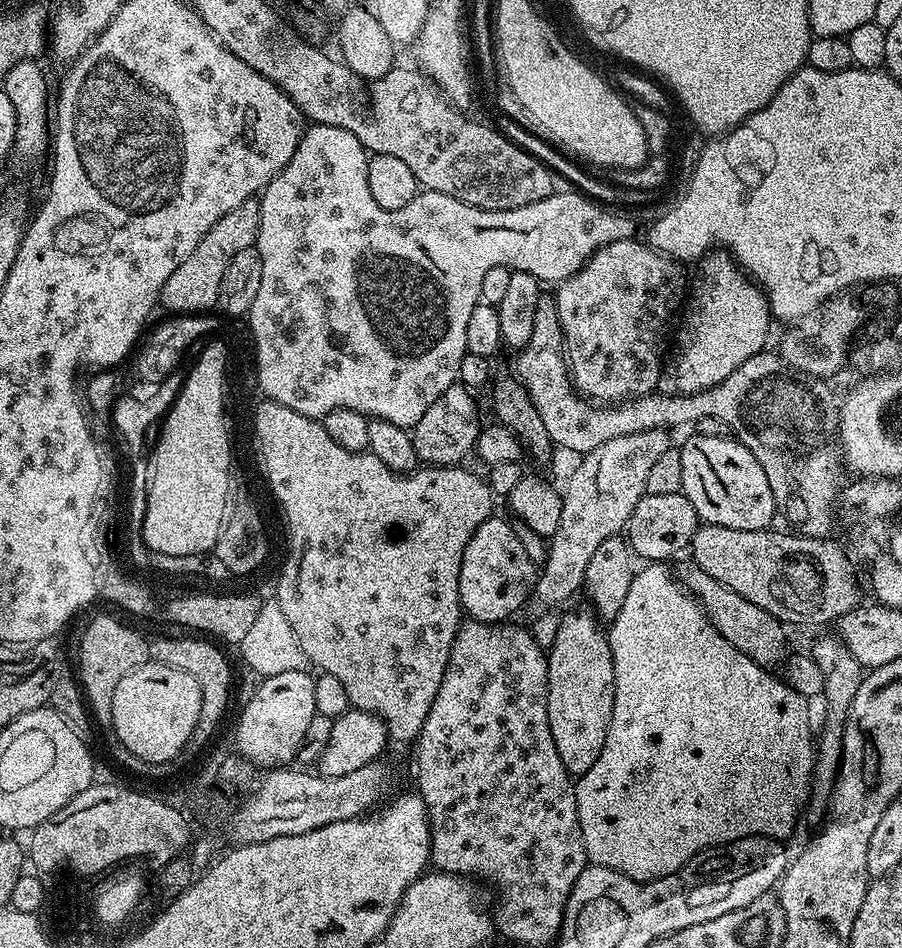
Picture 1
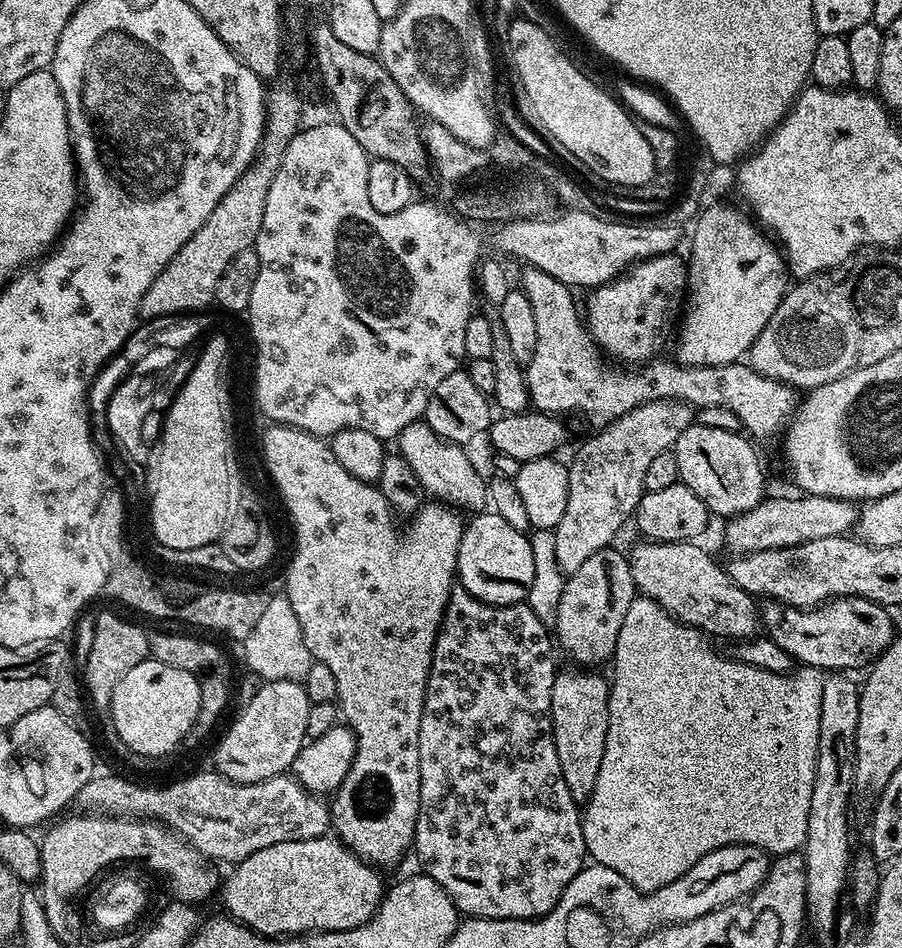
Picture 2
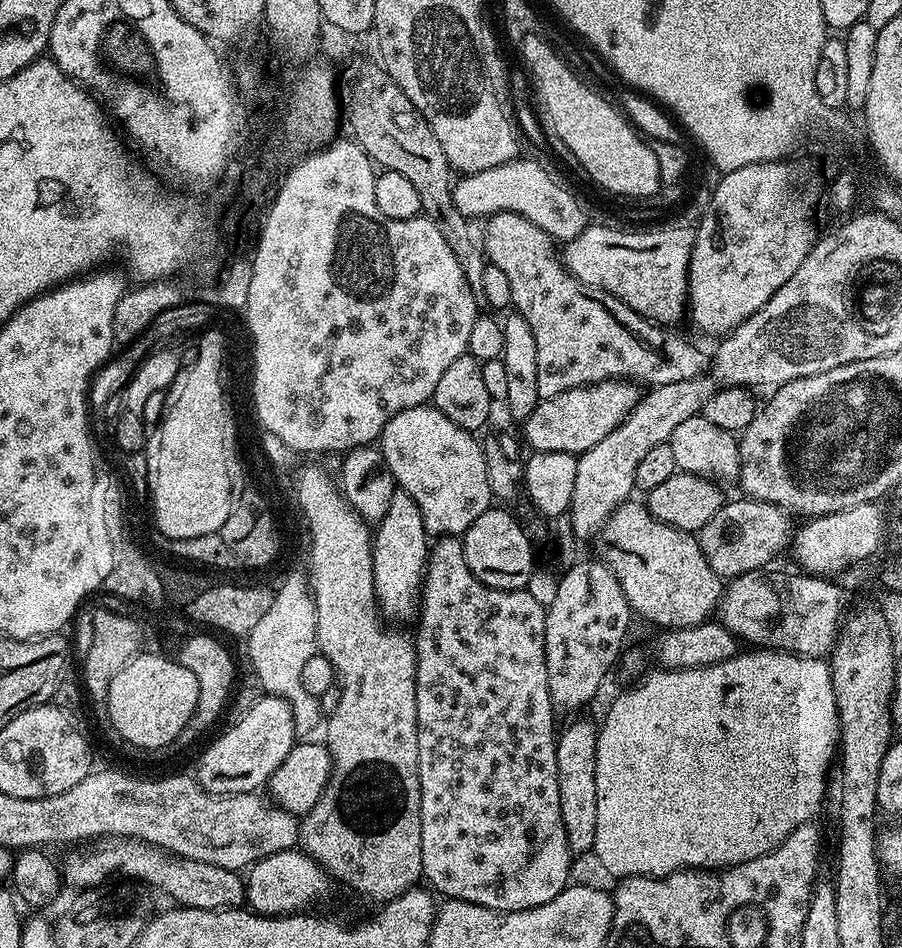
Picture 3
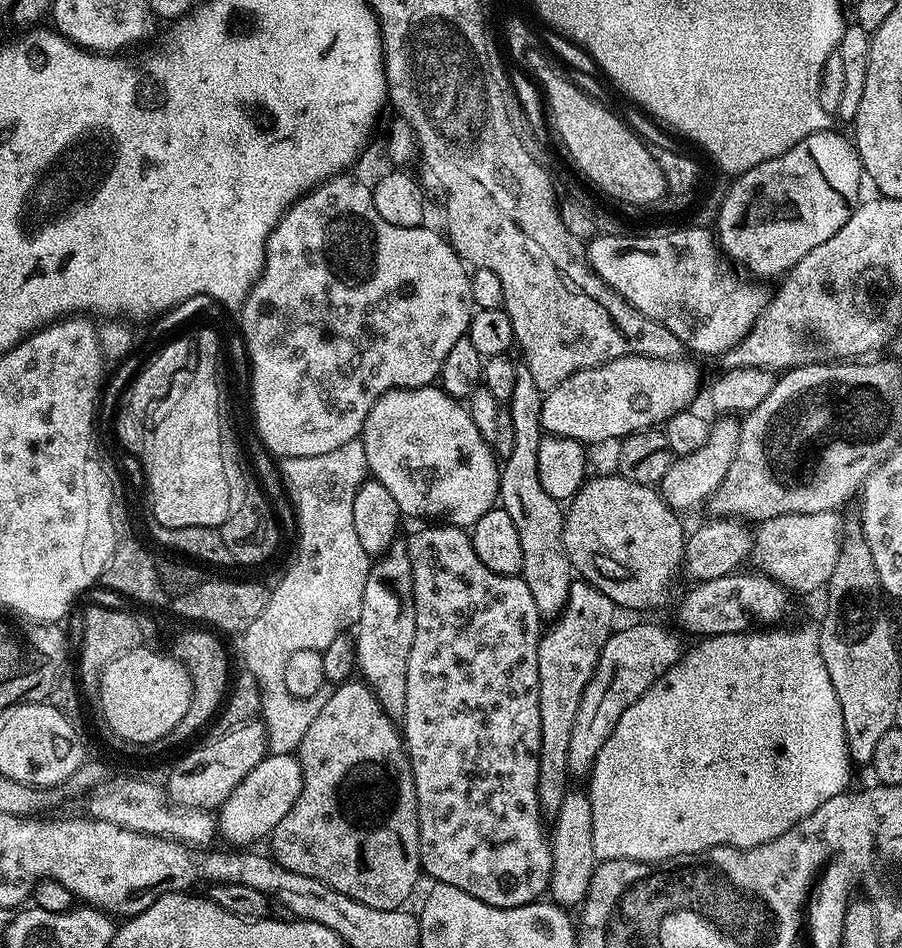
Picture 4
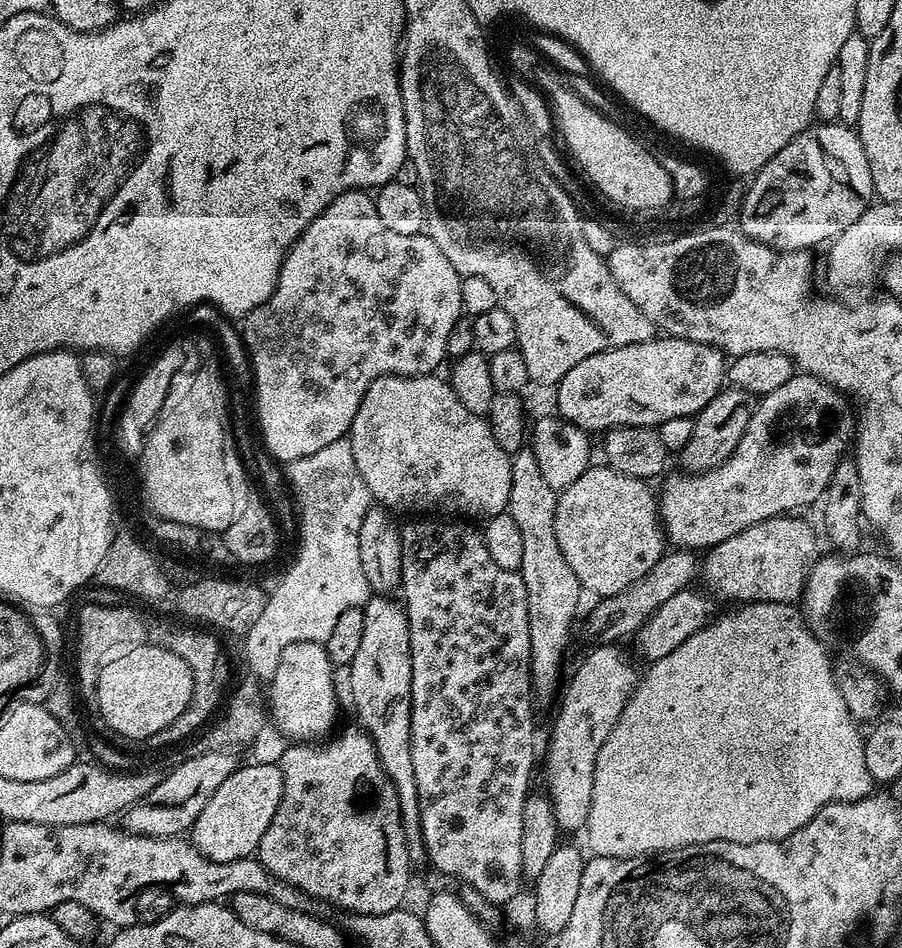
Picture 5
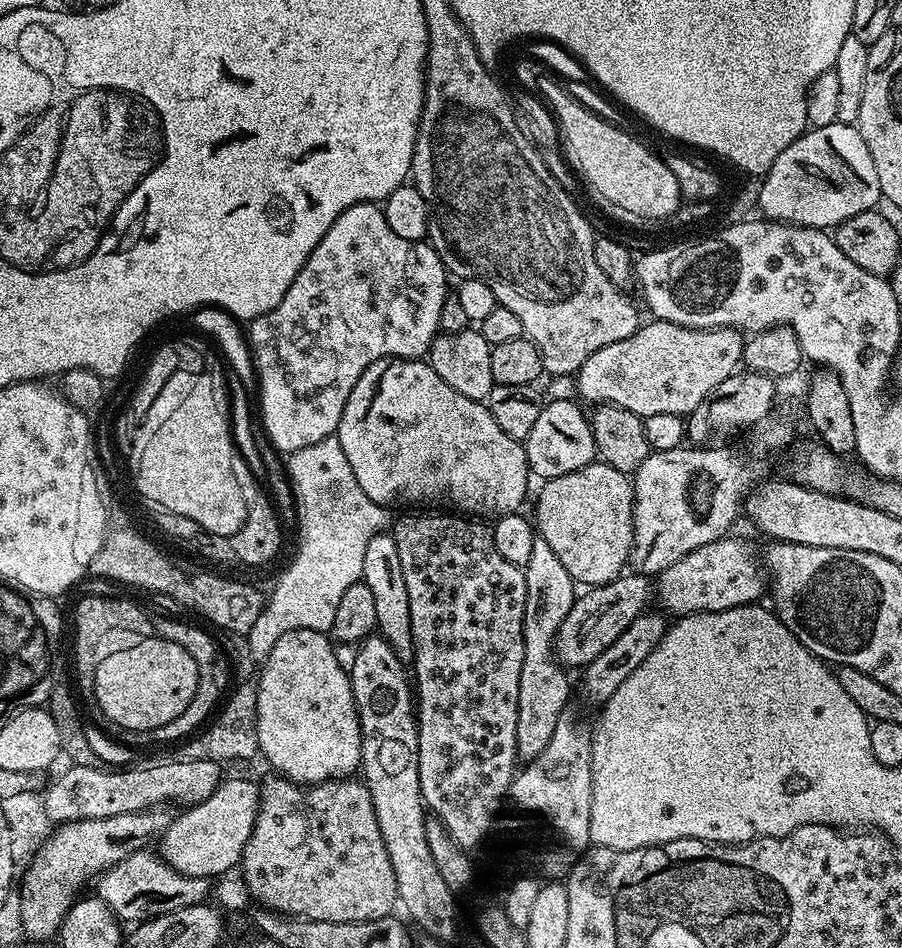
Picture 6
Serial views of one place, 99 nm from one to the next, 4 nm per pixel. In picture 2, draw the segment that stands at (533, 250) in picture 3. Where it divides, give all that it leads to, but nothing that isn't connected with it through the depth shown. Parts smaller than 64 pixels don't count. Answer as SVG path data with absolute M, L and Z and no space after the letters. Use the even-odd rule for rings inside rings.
M528 266L523 270L518 288L530 298L538 329L538 346L534 346L532 360L526 366L528 396L535 411L561 418L569 412L599 430L651 400L682 400L696 410L704 407L730 410L740 420L741 429L757 441L768 440L775 432L777 435L787 428L798 403L797 389L791 384L766 378L744 362L694 366L675 359L653 358L631 370L604 364L605 357L588 333L578 300L576 304L572 297L573 289L537 268Z

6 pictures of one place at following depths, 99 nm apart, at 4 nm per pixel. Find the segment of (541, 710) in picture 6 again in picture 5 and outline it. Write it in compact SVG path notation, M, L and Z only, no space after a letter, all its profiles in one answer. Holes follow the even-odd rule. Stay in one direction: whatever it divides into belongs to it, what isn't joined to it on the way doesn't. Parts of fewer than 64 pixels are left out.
M526 446L512 456L510 498L506 511L514 518L522 533L522 566L519 573L528 595L532 691L535 699L544 704L550 703L556 687L557 692L561 687L560 671L564 668L564 651L568 648L572 623L576 620L582 597L578 578L574 570L570 570L570 562L566 562L554 534L557 495L557 489L552 488L546 478L542 478L542 470L538 470L538 458L534 458L531 447Z

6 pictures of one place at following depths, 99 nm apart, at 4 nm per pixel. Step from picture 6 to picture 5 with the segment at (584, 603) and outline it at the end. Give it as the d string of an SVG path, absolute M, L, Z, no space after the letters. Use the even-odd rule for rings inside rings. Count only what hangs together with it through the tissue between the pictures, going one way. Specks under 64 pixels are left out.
M679 548L665 551L663 558L656 563L654 570L650 570L632 588L627 588L622 594L606 596L595 601L592 613L588 616L588 632L592 636L600 637L605 644L616 644L623 636L635 637L636 631L643 626L662 606L662 602L674 598L683 588L689 587L698 576L698 556L695 551Z

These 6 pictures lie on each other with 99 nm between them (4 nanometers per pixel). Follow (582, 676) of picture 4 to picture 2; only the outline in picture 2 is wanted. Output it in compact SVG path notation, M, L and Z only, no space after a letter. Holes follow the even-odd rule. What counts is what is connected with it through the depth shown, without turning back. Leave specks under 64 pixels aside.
M609 546L598 550L598 554L590 554L564 582L554 625L554 640L559 651L564 651L580 666L600 666L596 664L611 661L618 630L622 630L626 610L630 610L630 602L634 602L637 595L632 566L625 553L623 556L616 546Z

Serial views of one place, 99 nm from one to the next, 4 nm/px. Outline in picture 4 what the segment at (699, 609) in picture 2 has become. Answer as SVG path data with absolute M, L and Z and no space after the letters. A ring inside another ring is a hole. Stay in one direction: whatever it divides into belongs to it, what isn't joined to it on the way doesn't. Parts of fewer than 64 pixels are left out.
M619 474L613 476L596 476L585 479L582 487L577 490L575 496L572 497L566 508L566 517L564 519L564 549L570 558L575 575L579 579L585 580L590 586L594 586L598 590L602 590L602 594L606 594L606 598L610 598L610 602L616 604L617 609L633 608L636 612L644 612L647 608L660 608L668 600L668 595L672 592L672 583L676 580L676 575L681 575L682 565L685 563L684 545L686 543L686 527L680 520L676 509L672 508L660 497L659 491L651 484L639 484L638 482L630 482L630 478Z

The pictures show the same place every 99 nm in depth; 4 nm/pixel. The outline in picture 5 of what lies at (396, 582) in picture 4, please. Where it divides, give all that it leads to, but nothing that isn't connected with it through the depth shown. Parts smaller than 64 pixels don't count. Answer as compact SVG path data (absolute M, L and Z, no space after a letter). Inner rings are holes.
M376 594L363 605L364 629L362 643L358 645L358 654L354 654L354 662L347 669L348 688L352 691L352 704L356 707L359 727L367 732L376 747L376 756L380 759L382 770L391 778L396 787L400 803L400 817L404 823L404 833L408 839L408 853L413 865L423 865L426 860L424 839L420 833L420 803L418 802L418 786L414 782L414 758L410 758L410 710L412 709L412 647L410 646L410 630L408 615L404 613L403 603L396 604L384 594Z

